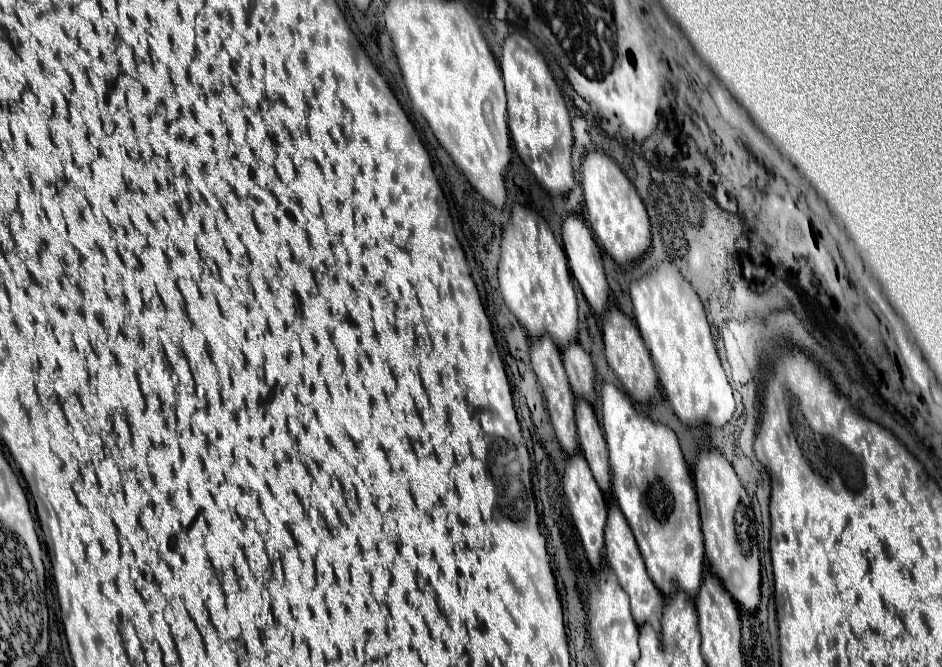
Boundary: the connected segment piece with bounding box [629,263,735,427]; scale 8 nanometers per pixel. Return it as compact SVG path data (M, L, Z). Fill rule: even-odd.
M661 263L653 273L633 281L629 289L639 333L643 331L641 337L651 353L659 383L679 421L687 427L699 423L723 427L733 417L735 399L721 367L703 303L691 285L671 263Z

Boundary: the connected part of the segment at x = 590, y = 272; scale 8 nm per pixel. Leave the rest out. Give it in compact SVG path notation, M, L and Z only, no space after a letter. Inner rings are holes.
M569 215L563 221L563 249L565 249L567 261L569 261L569 269L571 269L573 277L577 279L587 303L591 305L591 309L595 313L601 313L605 309L605 303L607 303L607 297L609 297L609 285L607 285L607 279L605 279L605 271L603 271L601 251L599 251L595 239L593 239L589 227L577 215Z

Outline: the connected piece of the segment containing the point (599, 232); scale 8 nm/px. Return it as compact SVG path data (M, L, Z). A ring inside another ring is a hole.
M591 151L583 161L583 195L587 219L593 235L597 237L603 251L619 265L627 265L639 259L651 245L651 225L647 217L647 209L637 195L633 183L625 177L619 165L601 151Z

